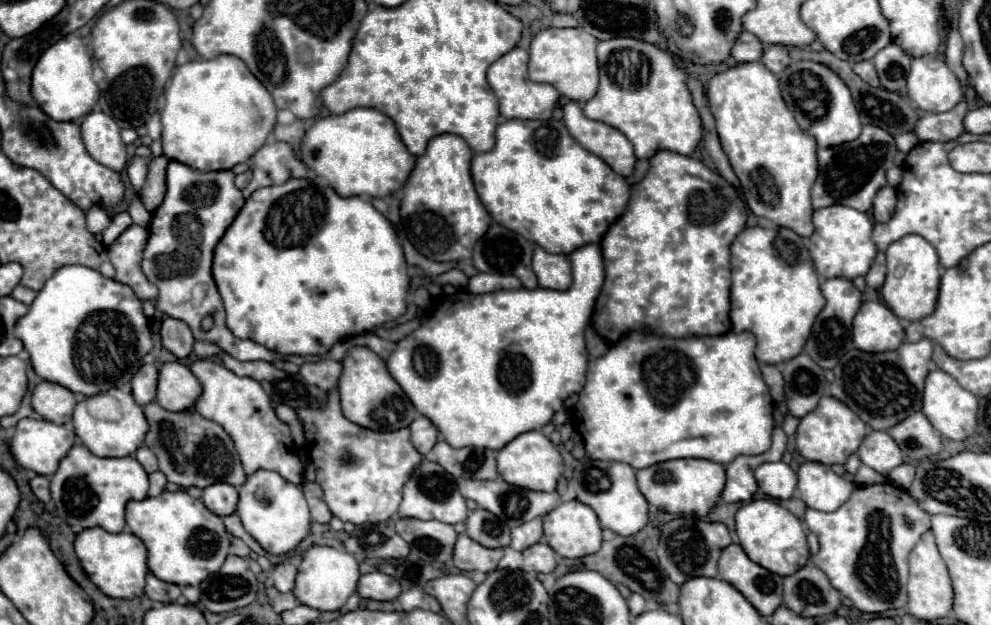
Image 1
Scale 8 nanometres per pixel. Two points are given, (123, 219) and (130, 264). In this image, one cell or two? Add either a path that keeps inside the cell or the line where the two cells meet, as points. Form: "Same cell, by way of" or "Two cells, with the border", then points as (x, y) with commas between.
Two cells, with the border (105, 248), (111, 246), (120, 237), (120, 234), (122, 234), (124, 230), (127, 230), (133, 223)

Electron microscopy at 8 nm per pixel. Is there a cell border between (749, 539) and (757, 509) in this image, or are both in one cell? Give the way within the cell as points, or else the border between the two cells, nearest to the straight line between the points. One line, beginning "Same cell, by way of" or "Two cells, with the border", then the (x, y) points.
Same cell, by way of (746, 530)

